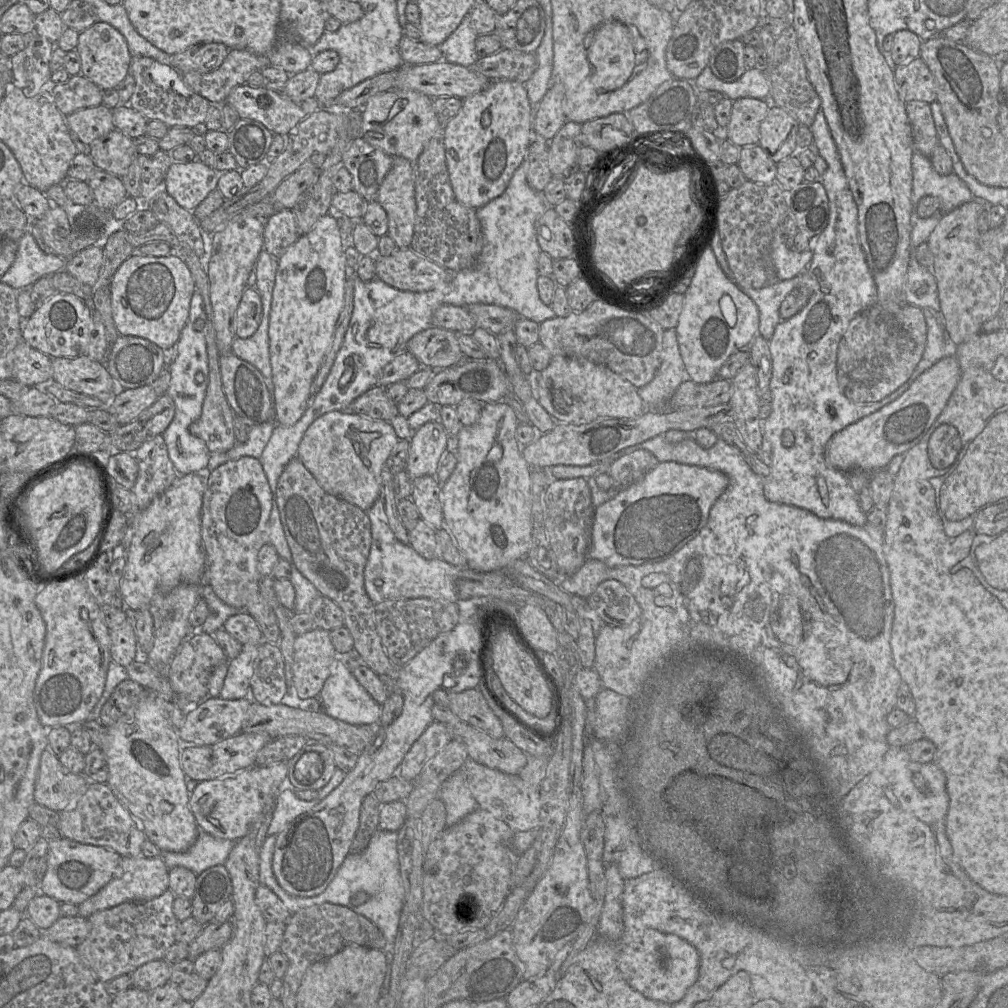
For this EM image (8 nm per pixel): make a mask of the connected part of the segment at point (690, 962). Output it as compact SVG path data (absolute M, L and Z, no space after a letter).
M647 929L640 938L622 948L618 967L626 982L647 998L675 1003L696 982L699 955L693 945L679 936Z

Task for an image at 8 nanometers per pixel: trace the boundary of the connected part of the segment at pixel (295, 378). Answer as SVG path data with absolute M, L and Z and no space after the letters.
M330 215L320 217L311 230L300 236L278 259L268 328L275 404L274 420L278 425L295 424L311 402L312 382L331 347L336 323L344 306L346 268L338 221Z

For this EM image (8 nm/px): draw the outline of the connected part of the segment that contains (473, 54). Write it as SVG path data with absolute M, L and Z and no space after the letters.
M467 13L456 30L439 45L443 60L462 66L475 63L479 59L475 48L477 36Z

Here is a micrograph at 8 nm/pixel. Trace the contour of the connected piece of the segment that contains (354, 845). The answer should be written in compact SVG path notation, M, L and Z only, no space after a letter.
M373 793L368 794L362 801L359 815L359 826L350 845L349 854L363 852L378 830L379 813L382 804Z

